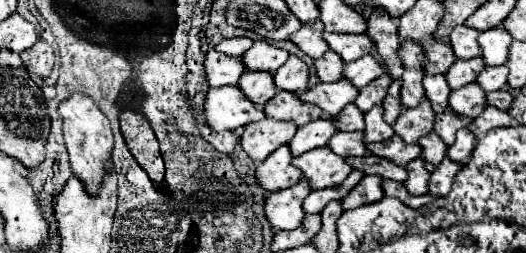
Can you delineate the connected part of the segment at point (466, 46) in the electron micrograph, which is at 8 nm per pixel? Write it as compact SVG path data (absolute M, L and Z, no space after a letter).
M459 25L451 31L449 35L449 45L455 53L457 59L473 59L473 57L479 57L479 47L475 43L477 39L477 31L471 31L471 27L465 27L465 25Z

